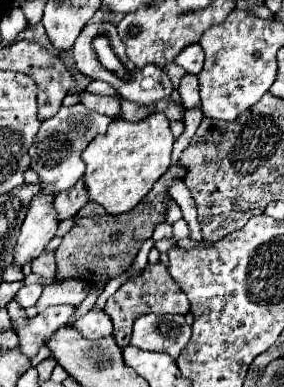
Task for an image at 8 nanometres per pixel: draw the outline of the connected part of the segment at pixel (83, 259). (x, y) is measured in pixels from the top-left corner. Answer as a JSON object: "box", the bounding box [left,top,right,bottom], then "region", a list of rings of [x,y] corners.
{"box":[55,163,183,285],"region":[[[175,163],[151,189],[151,193],[129,213],[123,215],[109,215],[99,203],[87,203],[75,215],[75,227],[63,237],[63,243],[55,251],[57,259],[57,273],[55,279],[81,279],[93,285],[105,285],[107,281],[123,275],[135,263],[135,257],[143,245],[153,235],[155,225],[165,223],[167,219],[167,201],[169,201],[169,187],[171,181],[183,179],[183,165]]]}

